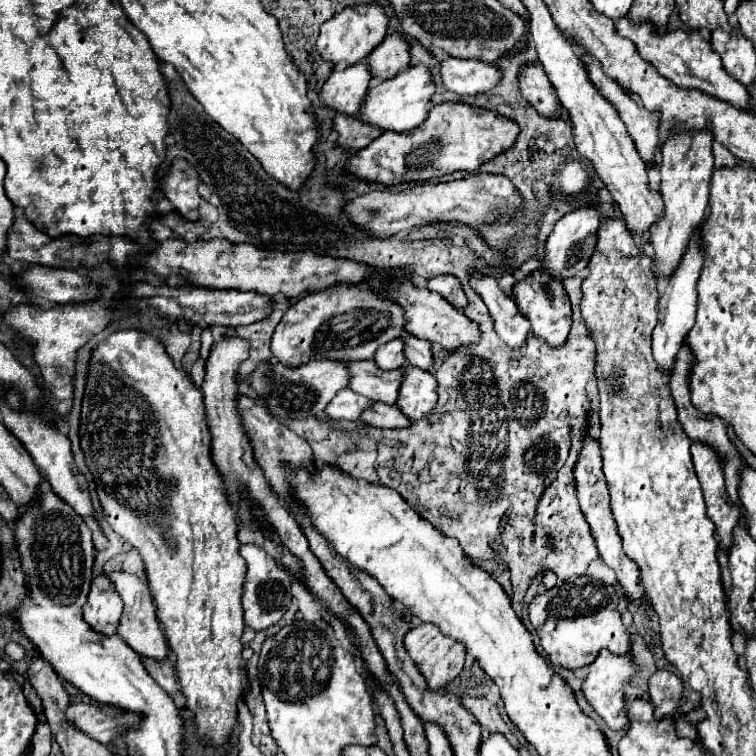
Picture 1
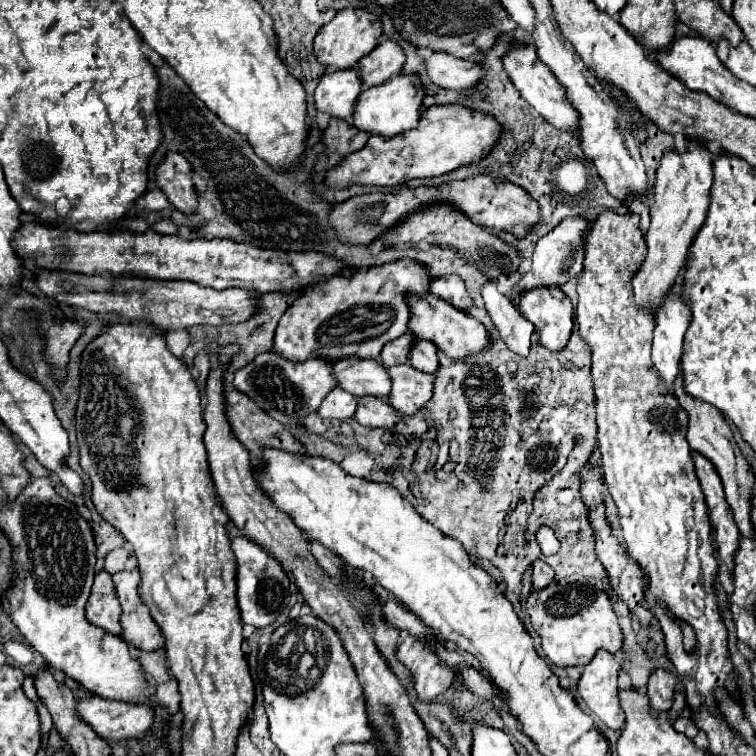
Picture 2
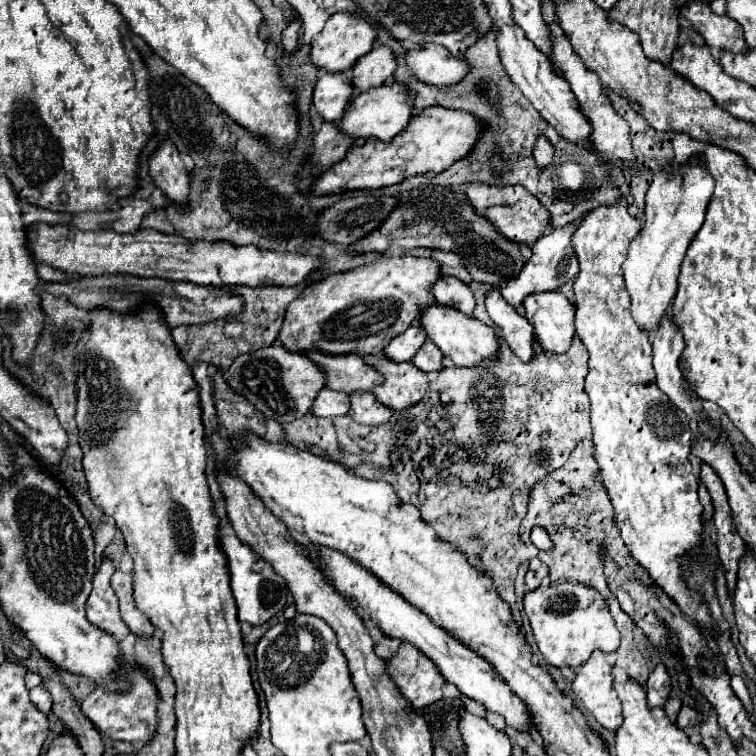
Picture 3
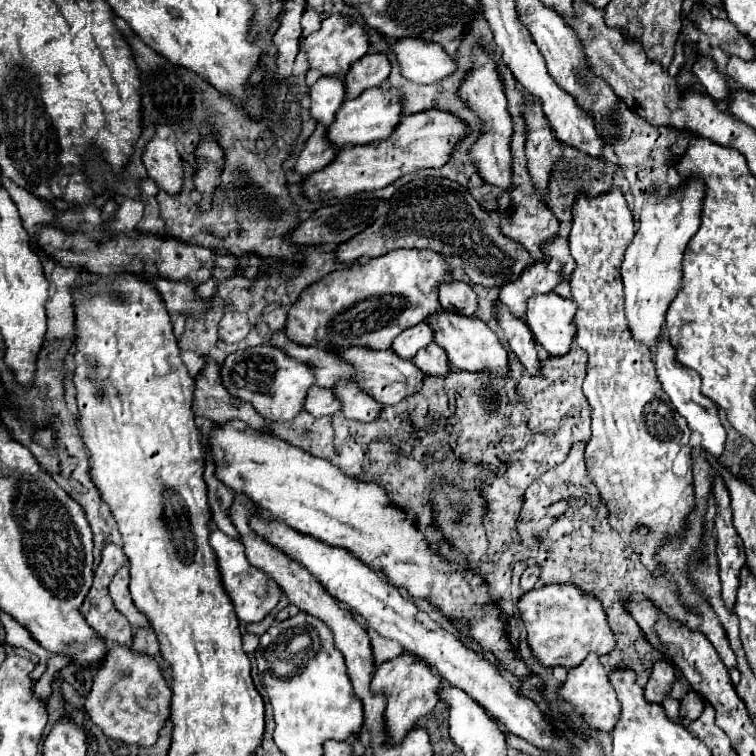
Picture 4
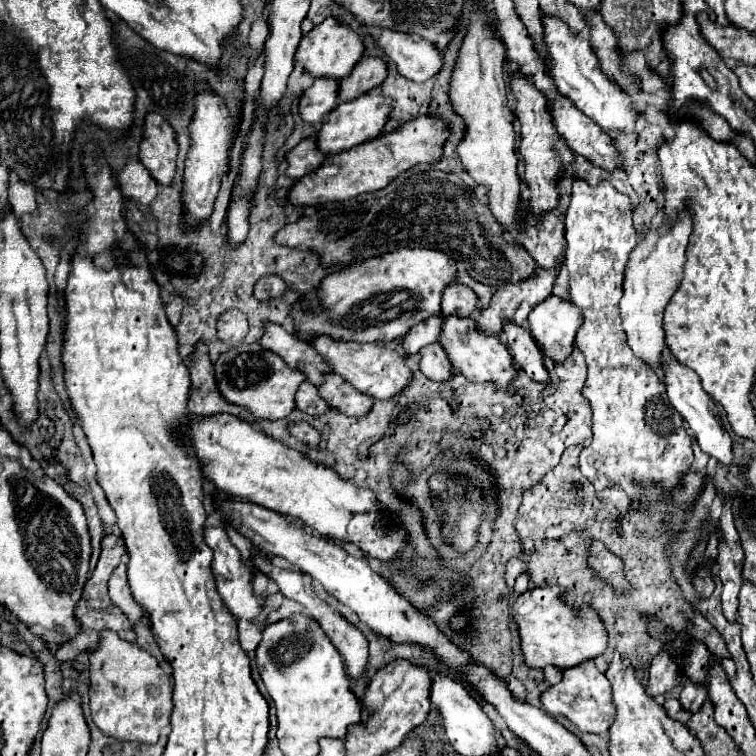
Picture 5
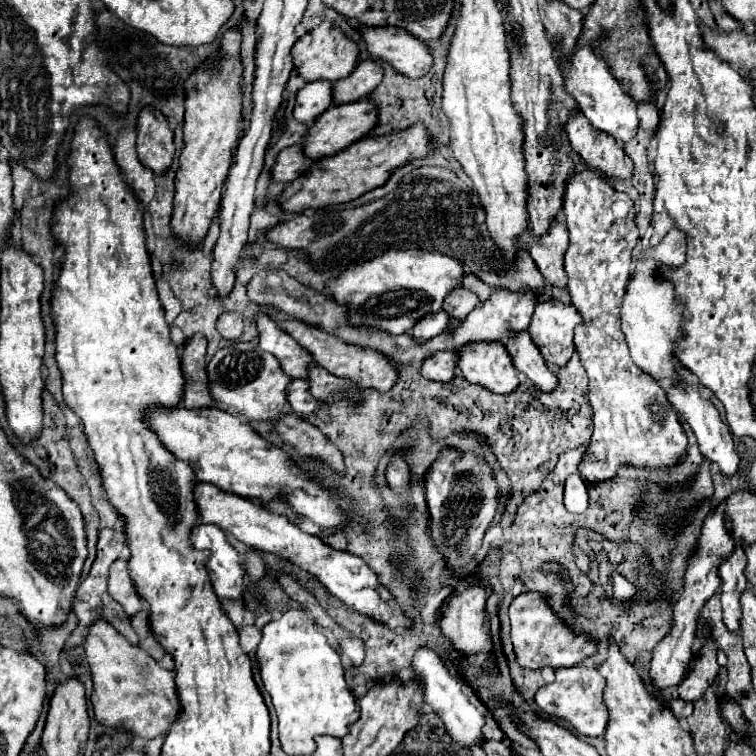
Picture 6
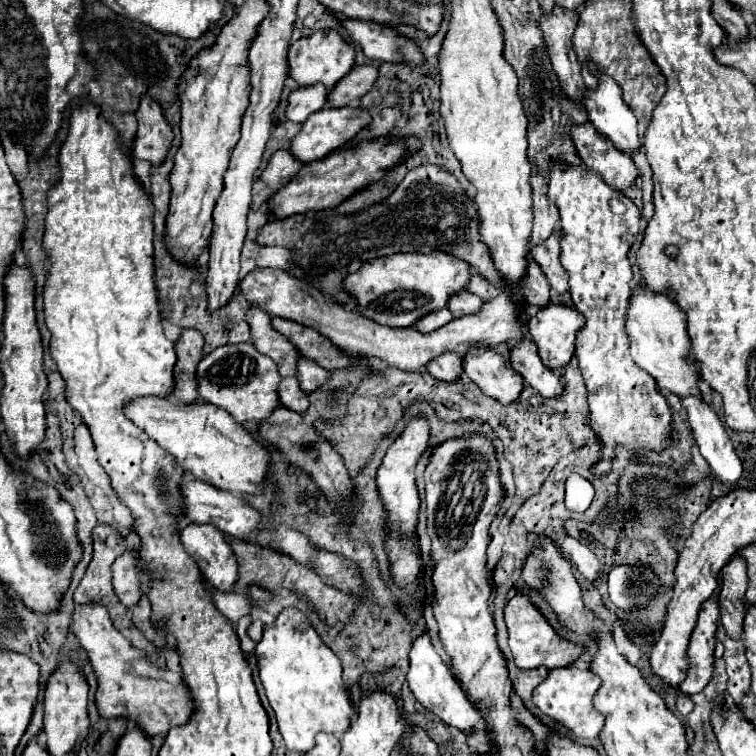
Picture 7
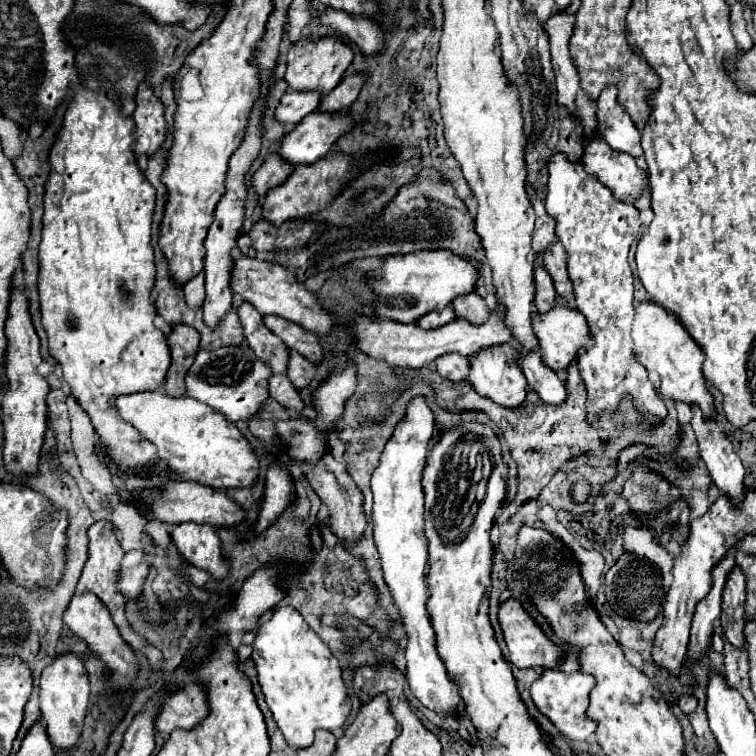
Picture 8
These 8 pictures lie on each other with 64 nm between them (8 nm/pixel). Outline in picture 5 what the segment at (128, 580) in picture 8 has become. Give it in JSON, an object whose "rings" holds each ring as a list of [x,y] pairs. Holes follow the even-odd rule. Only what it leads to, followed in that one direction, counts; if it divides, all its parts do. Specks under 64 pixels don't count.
{"rings":[[[120,564],[110,582],[108,582],[108,590],[110,590],[110,600],[128,616],[128,620],[132,624],[136,624],[140,618],[142,618],[142,608],[136,604],[136,600],[132,598],[130,594],[130,588],[128,588],[128,580],[126,580],[126,564]]]}

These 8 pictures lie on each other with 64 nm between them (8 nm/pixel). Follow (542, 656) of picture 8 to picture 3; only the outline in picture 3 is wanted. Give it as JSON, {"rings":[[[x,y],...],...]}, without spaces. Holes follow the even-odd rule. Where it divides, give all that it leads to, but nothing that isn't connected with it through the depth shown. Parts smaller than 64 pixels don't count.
{"rings":[[[564,582],[562,586],[540,586],[524,596],[524,610],[530,618],[536,644],[550,666],[582,666],[594,650],[616,652],[620,632],[602,594],[586,584]]]}

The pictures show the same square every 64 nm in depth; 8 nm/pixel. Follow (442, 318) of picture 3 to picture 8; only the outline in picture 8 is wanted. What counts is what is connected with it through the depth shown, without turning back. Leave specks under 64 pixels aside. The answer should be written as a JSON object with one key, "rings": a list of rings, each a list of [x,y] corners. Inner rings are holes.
{"rings":[[[498,344],[494,348],[484,348],[482,352],[476,352],[474,356],[470,356],[468,360],[470,360],[468,382],[474,386],[474,390],[478,394],[482,394],[506,408],[510,408],[510,406],[514,408],[524,402],[528,384],[526,384],[526,378],[522,376],[522,370],[516,366],[514,348],[510,344]]]}

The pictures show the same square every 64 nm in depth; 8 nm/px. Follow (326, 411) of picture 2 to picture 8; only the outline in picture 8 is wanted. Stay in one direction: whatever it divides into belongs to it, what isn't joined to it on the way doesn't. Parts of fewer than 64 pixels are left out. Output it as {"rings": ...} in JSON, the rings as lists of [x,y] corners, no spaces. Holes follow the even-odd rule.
{"rings":[[[274,374],[274,376],[270,378],[270,396],[272,396],[274,400],[278,400],[278,402],[280,402],[284,408],[288,408],[290,412],[300,414],[300,412],[304,410],[304,402],[302,402],[302,398],[300,398],[300,392],[292,386],[290,378],[286,378],[286,376]]]}

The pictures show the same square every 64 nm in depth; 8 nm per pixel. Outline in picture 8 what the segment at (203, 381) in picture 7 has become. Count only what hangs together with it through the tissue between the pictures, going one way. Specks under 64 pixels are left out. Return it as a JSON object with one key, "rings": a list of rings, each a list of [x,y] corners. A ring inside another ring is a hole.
{"rings":[[[248,344],[218,348],[212,352],[200,350],[186,378],[188,396],[222,412],[230,422],[250,420],[264,408],[264,402],[270,398],[268,392],[270,376],[272,376],[270,366],[258,360],[258,356],[254,356]]]}

